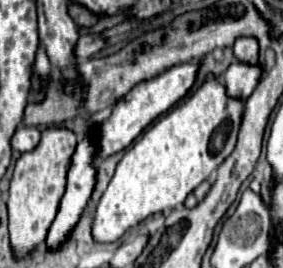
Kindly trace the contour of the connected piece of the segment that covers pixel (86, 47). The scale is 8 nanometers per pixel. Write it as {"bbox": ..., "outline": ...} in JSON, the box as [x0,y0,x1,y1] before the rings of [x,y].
{"bbox":[73,34,103,58],"outline":[[[89,34],[89,36],[81,36],[73,54],[77,58],[91,58],[95,52],[99,52],[103,48],[103,40],[99,38],[99,34]]]}

